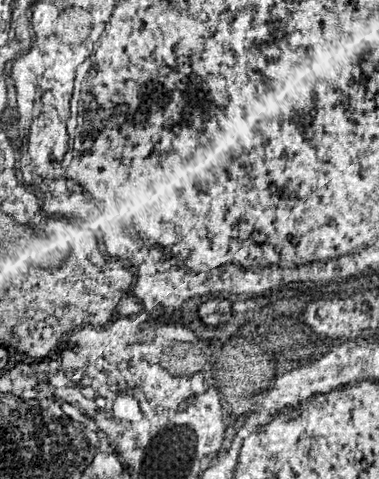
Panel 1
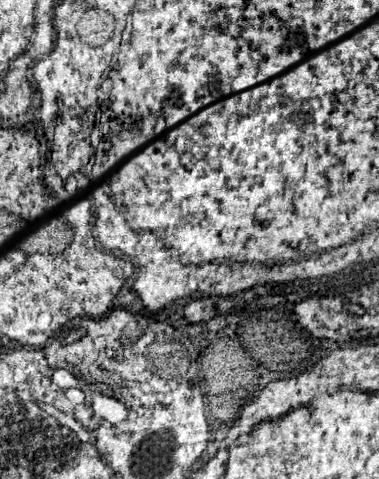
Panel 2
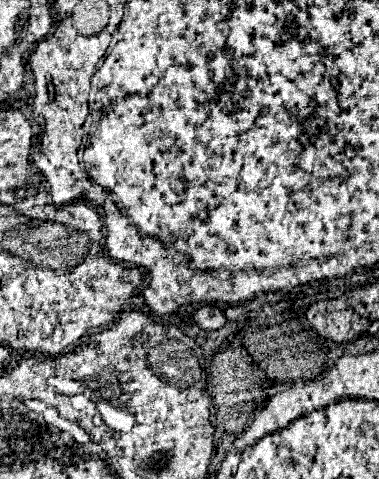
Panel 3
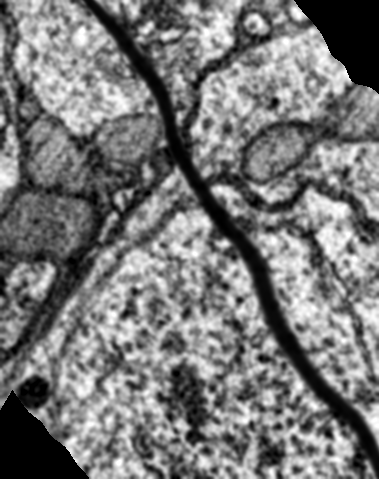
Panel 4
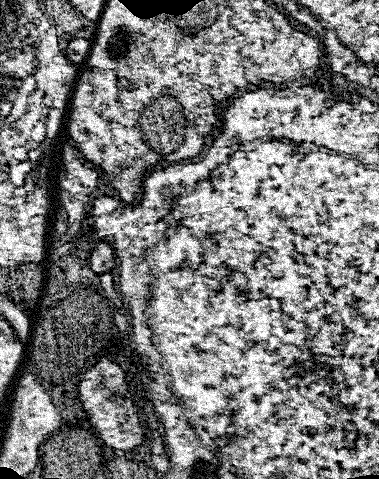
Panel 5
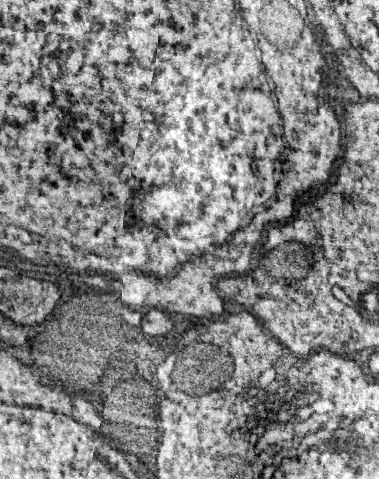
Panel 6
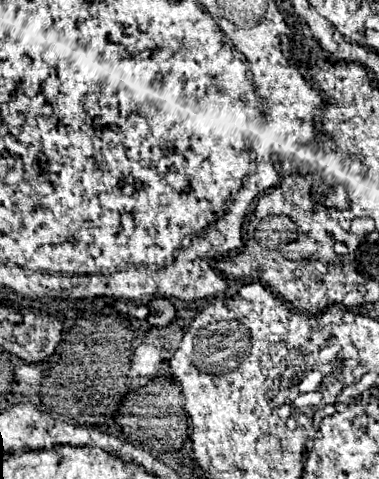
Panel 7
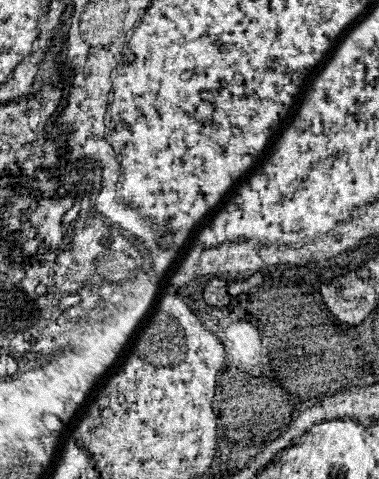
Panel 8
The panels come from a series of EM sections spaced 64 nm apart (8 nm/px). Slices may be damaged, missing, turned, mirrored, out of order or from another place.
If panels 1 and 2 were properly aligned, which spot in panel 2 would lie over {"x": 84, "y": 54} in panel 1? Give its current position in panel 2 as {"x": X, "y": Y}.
{"x": 104, "y": 57}

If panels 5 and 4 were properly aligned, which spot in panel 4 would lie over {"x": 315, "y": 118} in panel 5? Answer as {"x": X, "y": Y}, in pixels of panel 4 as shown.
{"x": 362, "y": 269}

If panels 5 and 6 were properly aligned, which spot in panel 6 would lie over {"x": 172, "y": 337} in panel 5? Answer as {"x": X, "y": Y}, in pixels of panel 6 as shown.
{"x": 87, "y": 235}

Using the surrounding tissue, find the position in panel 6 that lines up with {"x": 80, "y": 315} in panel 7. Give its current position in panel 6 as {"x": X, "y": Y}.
{"x": 75, "y": 287}

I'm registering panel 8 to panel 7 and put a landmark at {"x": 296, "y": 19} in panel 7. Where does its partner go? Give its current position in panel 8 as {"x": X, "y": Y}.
{"x": 53, "y": 49}

